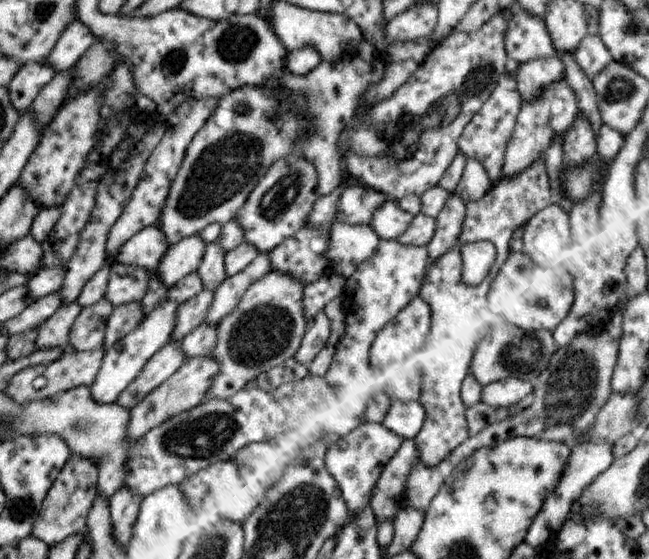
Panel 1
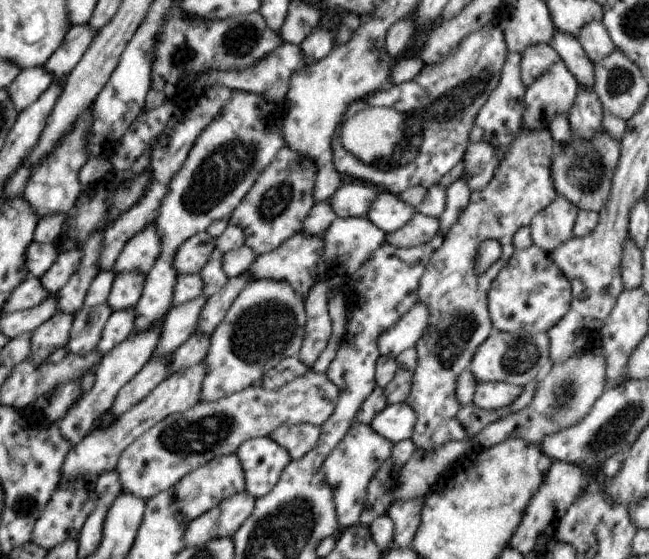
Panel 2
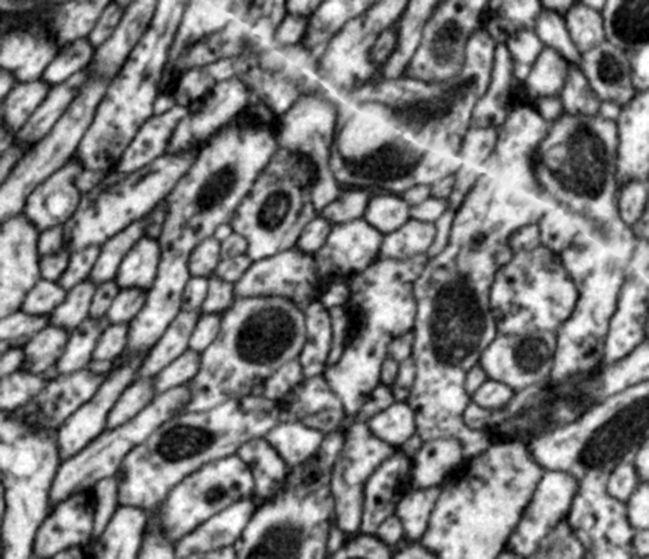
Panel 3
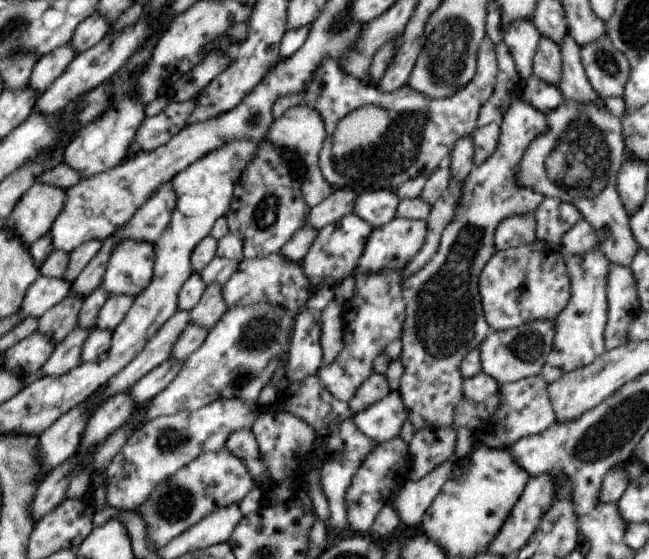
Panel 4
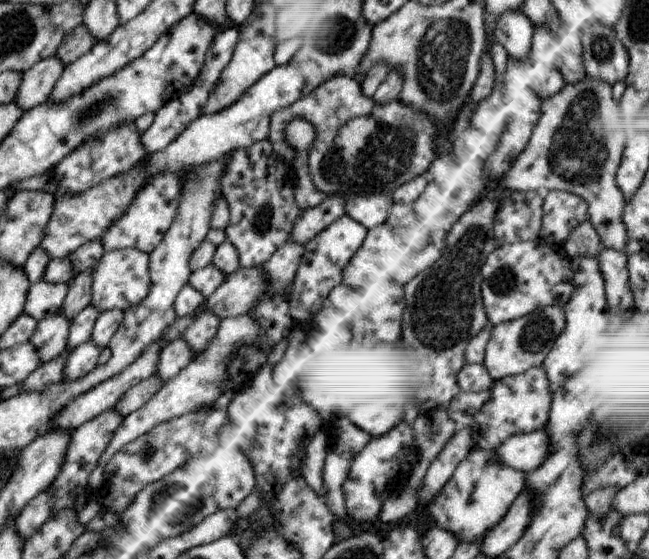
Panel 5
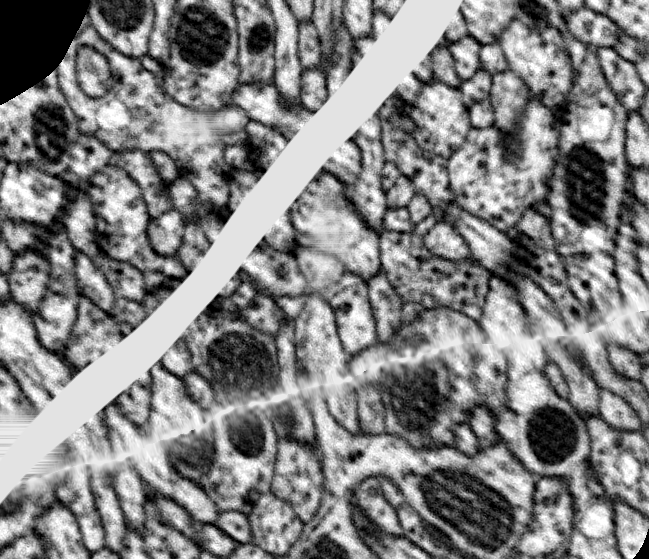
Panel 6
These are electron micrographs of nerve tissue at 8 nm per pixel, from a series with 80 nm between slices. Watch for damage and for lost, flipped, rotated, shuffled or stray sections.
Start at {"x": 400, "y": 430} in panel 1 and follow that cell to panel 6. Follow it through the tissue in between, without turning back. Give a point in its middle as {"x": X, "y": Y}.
{"x": 163, "y": 232}

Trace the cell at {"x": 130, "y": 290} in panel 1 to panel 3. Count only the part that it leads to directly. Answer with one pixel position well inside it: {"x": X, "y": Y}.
{"x": 129, "y": 301}

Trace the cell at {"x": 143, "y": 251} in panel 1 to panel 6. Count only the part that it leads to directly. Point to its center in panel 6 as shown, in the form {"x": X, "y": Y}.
{"x": 441, "y": 125}

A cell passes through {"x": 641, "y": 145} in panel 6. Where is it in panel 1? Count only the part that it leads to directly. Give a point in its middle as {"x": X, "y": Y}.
{"x": 77, "y": 39}

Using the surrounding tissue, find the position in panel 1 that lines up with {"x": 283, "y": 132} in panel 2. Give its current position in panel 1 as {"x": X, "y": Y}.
{"x": 277, "y": 136}

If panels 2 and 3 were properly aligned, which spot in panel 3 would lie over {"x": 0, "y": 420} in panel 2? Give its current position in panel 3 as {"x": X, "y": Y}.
{"x": 5, "y": 423}

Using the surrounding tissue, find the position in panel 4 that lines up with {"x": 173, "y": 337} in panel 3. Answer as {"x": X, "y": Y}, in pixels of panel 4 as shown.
{"x": 168, "y": 334}

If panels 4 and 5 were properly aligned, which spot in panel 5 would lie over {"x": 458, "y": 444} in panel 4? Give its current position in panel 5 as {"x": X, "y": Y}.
{"x": 462, "y": 439}

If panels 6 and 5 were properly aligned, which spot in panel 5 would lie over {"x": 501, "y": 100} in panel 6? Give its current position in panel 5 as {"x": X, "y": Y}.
{"x": 68, "y": 241}

